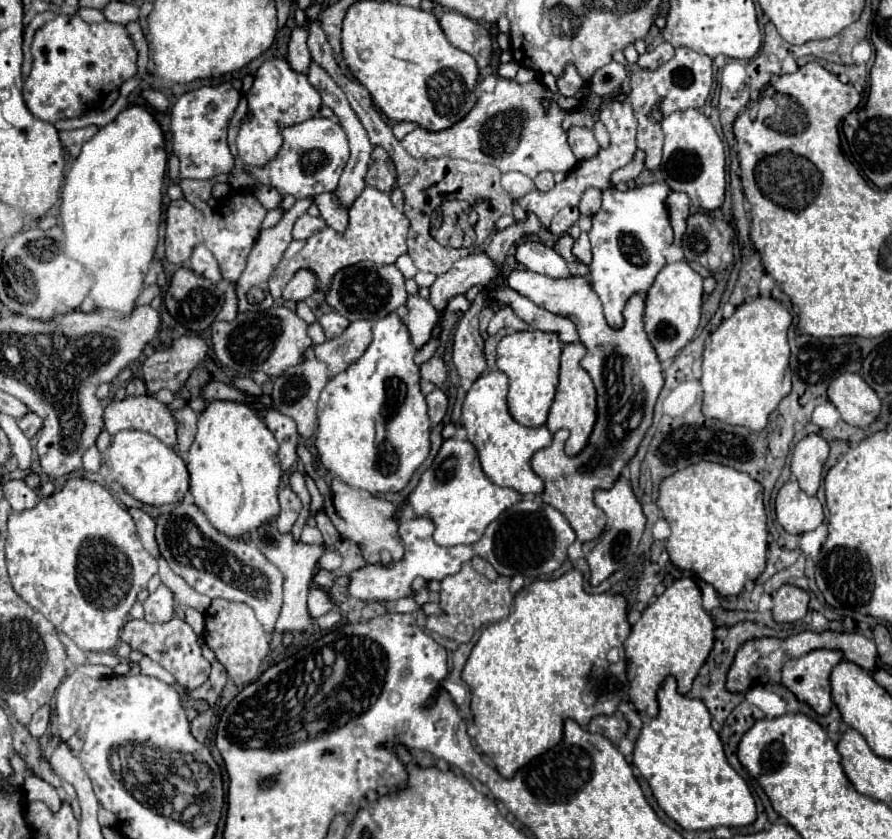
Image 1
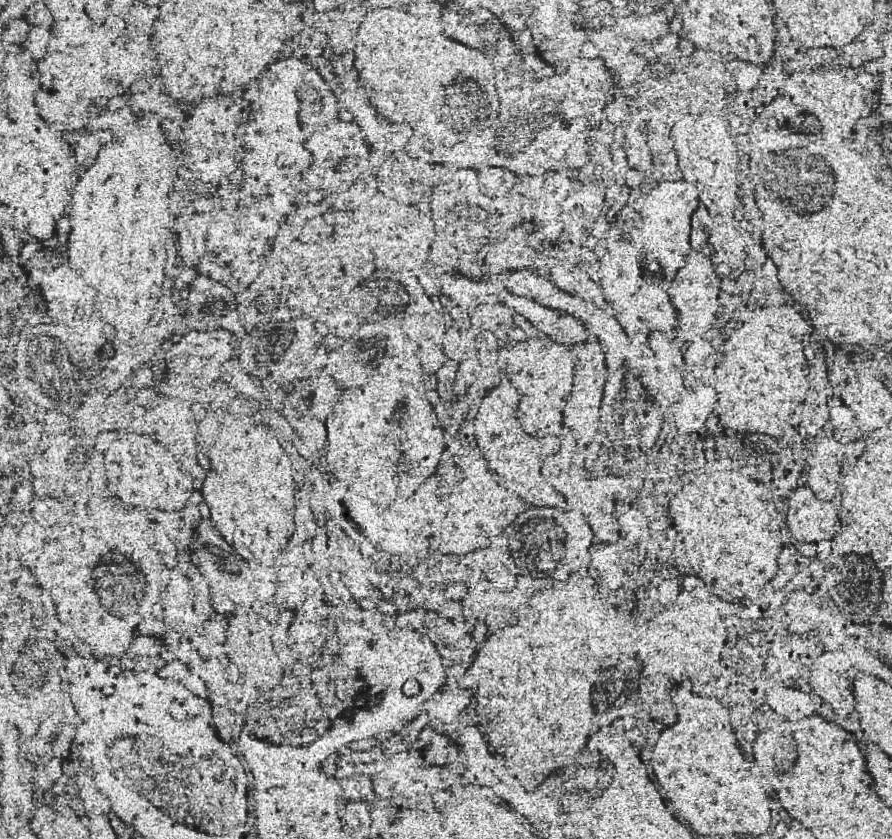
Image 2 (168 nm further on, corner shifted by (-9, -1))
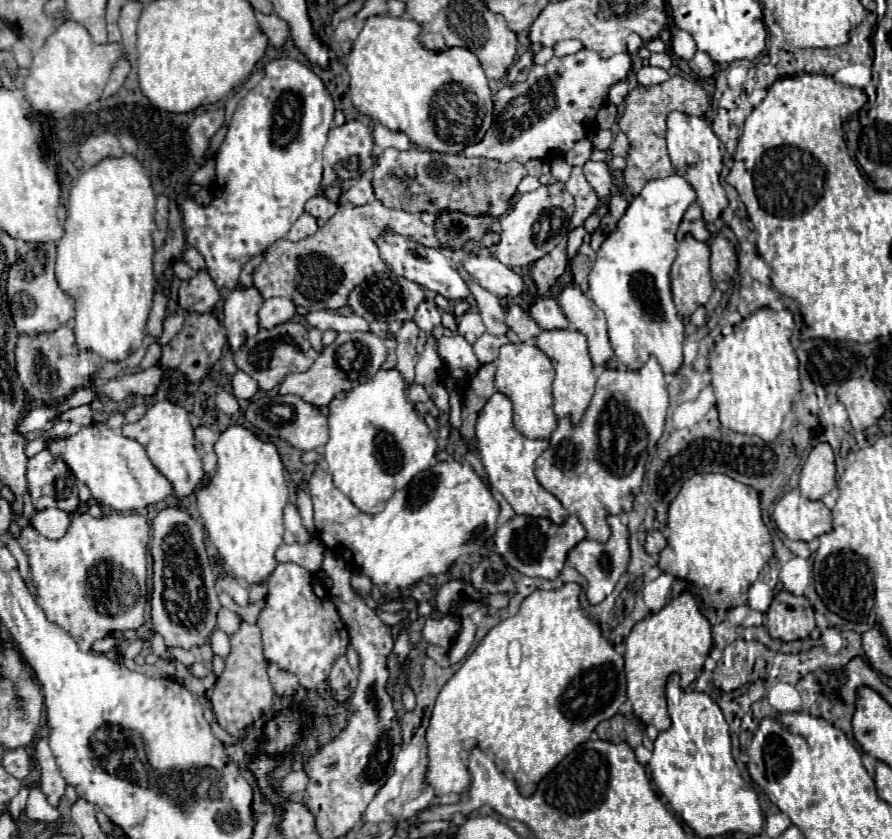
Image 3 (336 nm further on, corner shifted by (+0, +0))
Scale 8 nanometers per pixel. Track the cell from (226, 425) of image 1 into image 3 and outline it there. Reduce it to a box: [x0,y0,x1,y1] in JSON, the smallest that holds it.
[195,425,287,583]

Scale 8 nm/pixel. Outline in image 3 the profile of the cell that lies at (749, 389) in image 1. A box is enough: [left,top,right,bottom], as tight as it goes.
[709,307,801,441]

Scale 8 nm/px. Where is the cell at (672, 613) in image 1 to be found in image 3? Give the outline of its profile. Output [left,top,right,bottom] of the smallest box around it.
[625,591,713,731]

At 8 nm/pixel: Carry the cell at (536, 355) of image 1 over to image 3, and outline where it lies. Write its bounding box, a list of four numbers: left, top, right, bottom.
[495,343,557,439]

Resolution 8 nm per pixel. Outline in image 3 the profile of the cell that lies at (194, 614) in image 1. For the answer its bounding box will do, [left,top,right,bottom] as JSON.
[209,631,229,657]

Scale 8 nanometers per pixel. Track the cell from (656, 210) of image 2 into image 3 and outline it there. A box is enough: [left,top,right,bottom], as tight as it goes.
[589,175,695,373]

